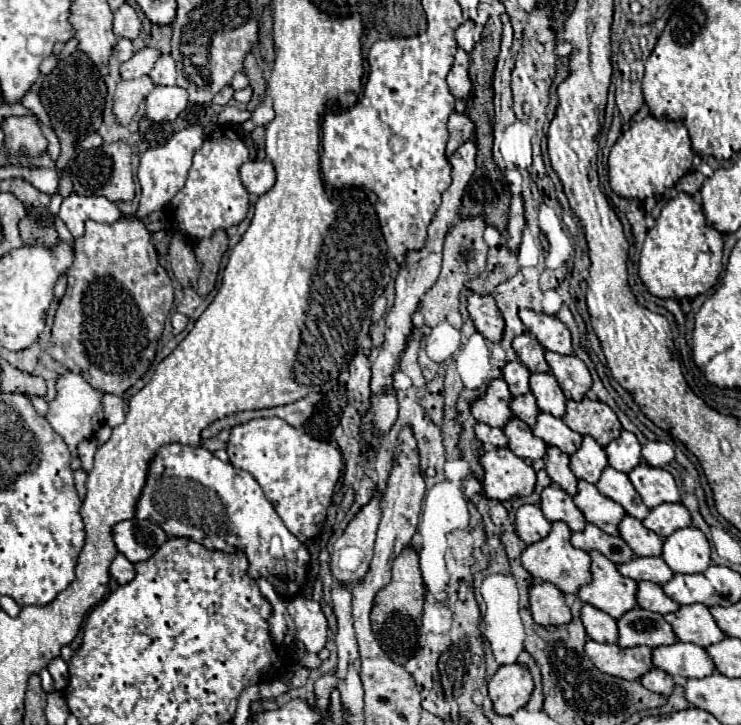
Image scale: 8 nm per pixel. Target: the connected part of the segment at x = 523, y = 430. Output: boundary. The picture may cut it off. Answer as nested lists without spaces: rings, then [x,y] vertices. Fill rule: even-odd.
[[[510,417],[502,431],[508,437],[508,449],[516,453],[518,457],[534,461],[546,455],[546,443],[542,439],[536,439],[530,427],[524,421],[520,421],[518,417]]]

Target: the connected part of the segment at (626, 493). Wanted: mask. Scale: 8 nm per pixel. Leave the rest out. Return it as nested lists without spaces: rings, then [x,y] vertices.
[[[606,467],[602,471],[602,477],[596,483],[596,487],[604,497],[608,497],[608,499],[616,501],[618,505],[622,505],[622,509],[630,517],[636,517],[636,519],[642,521],[650,511],[648,507],[644,507],[640,495],[636,493],[636,489],[630,483],[626,473],[620,473],[620,471],[612,469],[612,467]]]

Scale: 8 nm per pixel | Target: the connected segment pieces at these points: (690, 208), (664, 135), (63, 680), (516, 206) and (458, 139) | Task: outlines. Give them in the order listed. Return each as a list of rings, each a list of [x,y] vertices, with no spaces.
[[[680,193],[668,201],[656,219],[656,225],[648,231],[642,253],[640,253],[640,279],[646,289],[660,299],[694,299],[700,293],[706,293],[722,273],[722,235],[706,225],[702,207],[686,193]]]
[[[652,115],[632,123],[632,127],[620,135],[610,149],[608,175],[610,187],[618,197],[626,199],[652,199],[674,187],[692,167],[692,147],[686,125],[682,121],[656,119]]]
[[[56,657],[50,665],[48,665],[48,671],[54,679],[54,689],[60,693],[66,689],[68,685],[68,665],[62,661],[62,657]]]
[[[520,195],[512,197],[510,203],[510,219],[508,219],[508,227],[506,227],[506,241],[510,251],[516,251],[522,239],[522,229],[524,229],[526,221],[524,221],[524,203]]]
[[[452,111],[448,121],[448,133],[450,133],[450,139],[448,139],[446,155],[452,155],[460,145],[464,145],[474,137],[474,123],[470,121],[470,117]]]

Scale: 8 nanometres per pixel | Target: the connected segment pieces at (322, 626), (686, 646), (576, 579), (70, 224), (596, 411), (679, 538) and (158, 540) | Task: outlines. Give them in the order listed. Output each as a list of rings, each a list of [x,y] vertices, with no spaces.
[[[292,595],[286,597],[286,609],[294,619],[296,639],[302,641],[310,653],[318,653],[324,647],[328,633],[328,623],[320,603],[306,599],[304,595]]]
[[[676,641],[666,647],[654,647],[652,665],[656,669],[666,671],[668,675],[682,675],[686,679],[708,677],[716,671],[714,663],[710,661],[702,647],[682,641]]]
[[[556,521],[556,523],[552,523],[552,531],[548,533],[548,537],[544,537],[538,543],[528,545],[522,551],[522,567],[532,577],[554,583],[564,593],[576,593],[578,587],[582,587],[584,583],[590,581],[590,571],[588,571],[590,559],[588,559],[588,553],[582,551],[582,549],[572,547],[570,545],[570,535],[572,535],[572,531],[568,529],[568,525],[562,523],[562,521]]]
[[[72,193],[62,201],[60,219],[66,223],[72,237],[80,237],[84,233],[84,223],[88,219],[100,223],[114,223],[122,219],[122,211],[106,197],[96,197],[96,195],[86,197],[86,195]]]
[[[584,397],[582,401],[566,401],[566,415],[562,421],[580,435],[590,435],[598,445],[606,447],[622,431],[616,413],[600,401]]]
[[[684,527],[664,539],[662,559],[674,573],[700,573],[710,565],[710,545],[696,527]]]
[[[126,519],[112,529],[118,551],[132,563],[144,561],[156,553],[156,549],[168,539],[168,535],[150,521]]]

